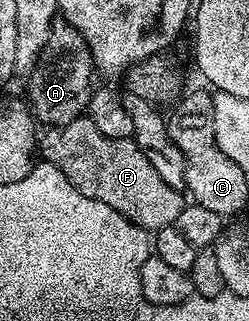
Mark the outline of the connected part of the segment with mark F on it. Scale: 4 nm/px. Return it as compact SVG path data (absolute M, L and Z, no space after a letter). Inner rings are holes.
M87 115L64 125L52 125L44 133L47 134L41 137L42 160L57 167L77 191L109 203L109 207L128 217L134 225L148 231L174 225L177 215L181 215L184 194L161 179L130 136L101 135Z

